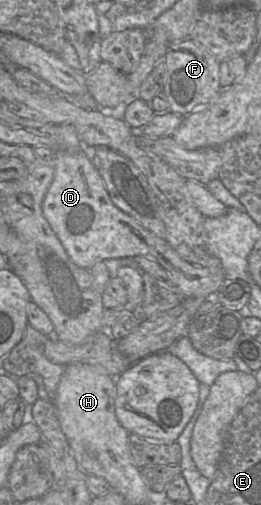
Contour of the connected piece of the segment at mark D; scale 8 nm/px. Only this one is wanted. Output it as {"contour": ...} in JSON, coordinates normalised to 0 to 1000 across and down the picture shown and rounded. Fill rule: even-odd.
{"contour":[[[264,246],[207,248],[207,267],[226,271],[241,293],[207,301],[207,347],[161,402],[161,420],[272,515],[299,529],[345,533],[375,515],[559,507],[594,515],[640,537],[697,592],[812,592],[862,552],[854,531],[739,527],[701,515],[632,473],[602,469],[521,434],[460,416],[429,400],[387,347],[326,303],[326,291],[310,283],[284,250]]]}

